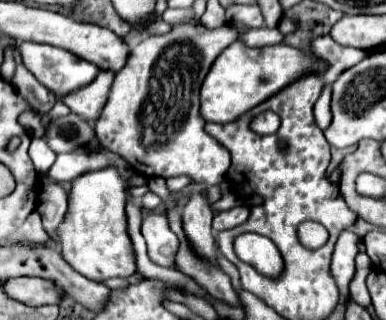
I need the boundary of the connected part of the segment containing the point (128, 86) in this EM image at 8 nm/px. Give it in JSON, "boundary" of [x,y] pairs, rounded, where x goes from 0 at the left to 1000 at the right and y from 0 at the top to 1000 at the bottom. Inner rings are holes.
{"boundary":[[[510,66],[479,84],[448,84],[448,97],[433,109],[381,116],[339,153],[329,216],[313,216],[293,247],[277,328],[246,378],[246,416],[267,459],[313,484],[334,509],[334,522],[350,541],[370,541],[370,553],[484,547],[503,569],[541,584],[583,566],[583,541],[598,522],[598,484],[531,409],[531,372],[516,353],[516,278],[562,172],[588,141],[598,141],[598,128],[619,116],[619,103],[598,91],[598,78],[578,78],[547,97],[505,72]]]}

